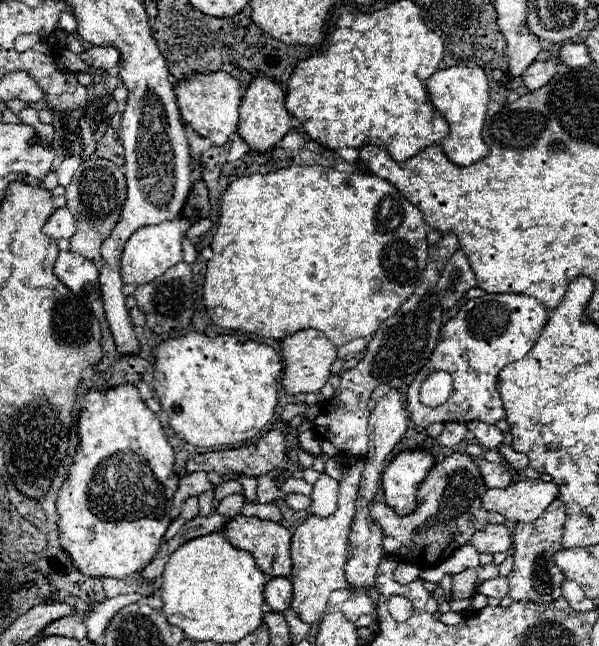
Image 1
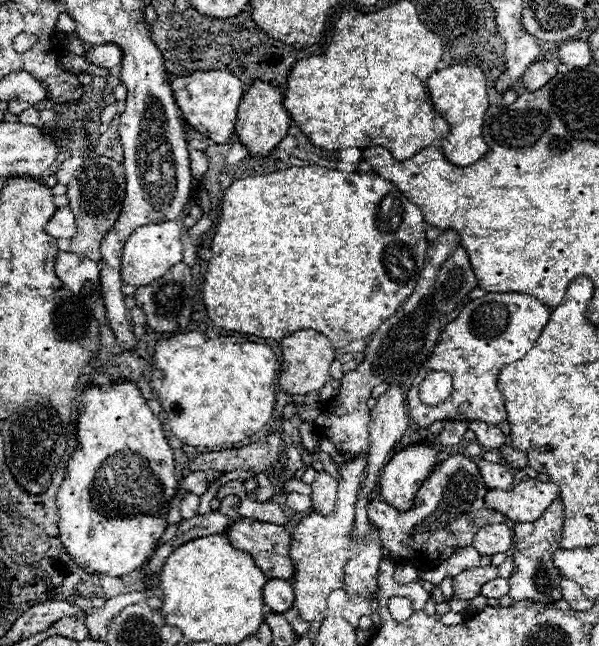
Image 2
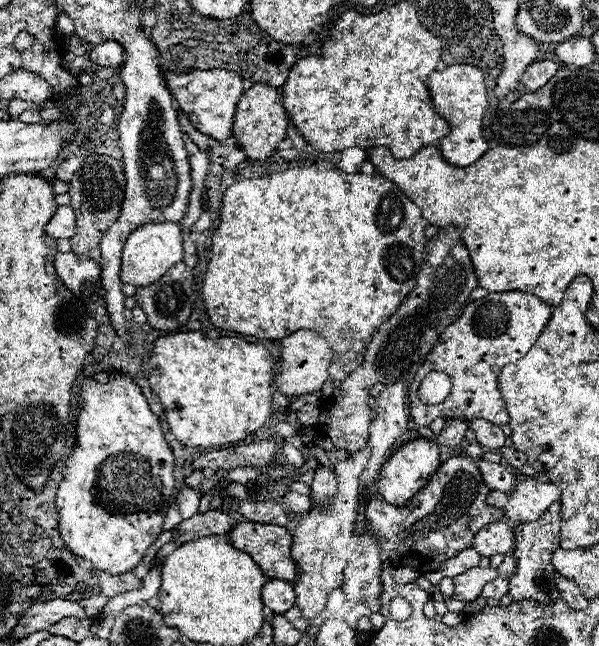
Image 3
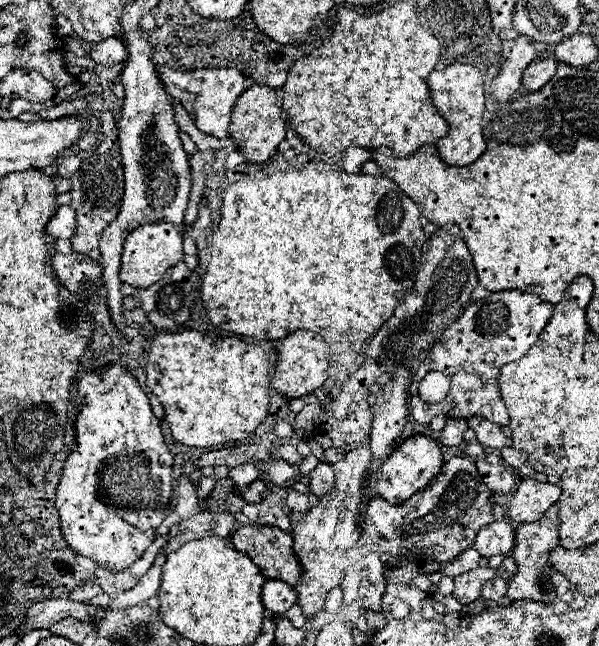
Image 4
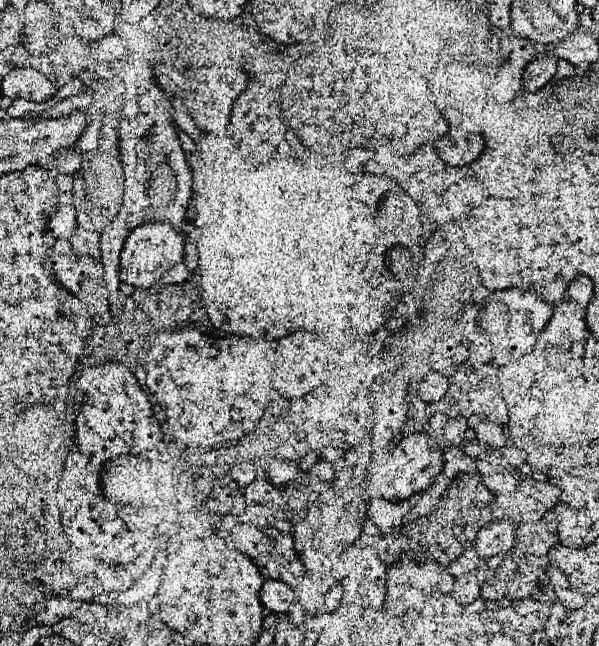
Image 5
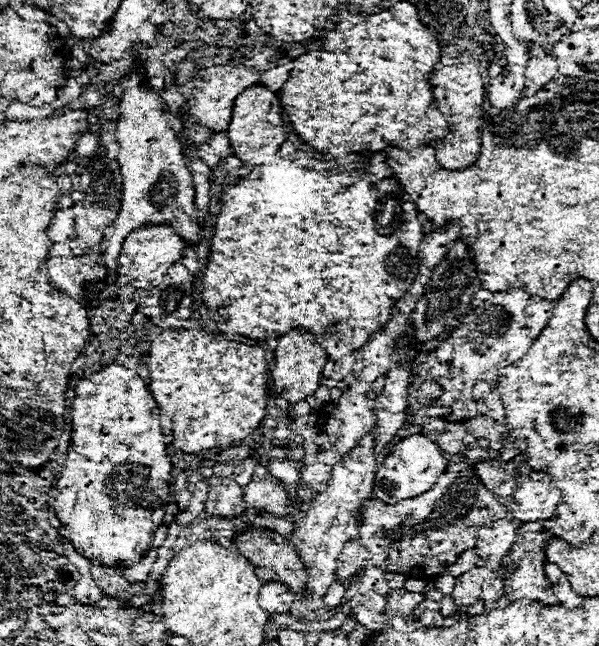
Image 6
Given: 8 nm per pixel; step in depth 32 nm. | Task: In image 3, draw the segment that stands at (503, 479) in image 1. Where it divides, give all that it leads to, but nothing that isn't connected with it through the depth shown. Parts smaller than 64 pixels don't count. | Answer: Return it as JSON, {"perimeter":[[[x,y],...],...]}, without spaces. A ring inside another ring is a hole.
{"perimeter":[[[478,460],[476,464],[490,490],[502,490],[502,492],[512,490],[514,476],[502,464],[492,464],[492,462],[484,462],[484,460]]]}

